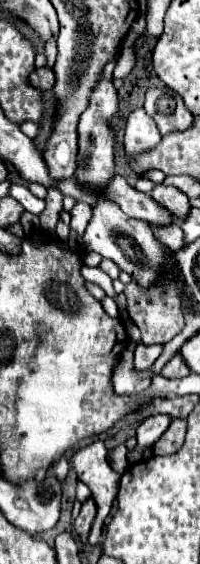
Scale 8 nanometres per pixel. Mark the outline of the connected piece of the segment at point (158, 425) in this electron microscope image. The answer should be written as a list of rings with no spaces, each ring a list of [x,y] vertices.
[[[155,413],[155,415],[149,415],[143,419],[143,423],[137,427],[137,449],[131,451],[127,455],[129,463],[135,463],[135,461],[141,461],[141,453],[145,447],[151,447],[163,433],[165,429],[169,427],[171,423],[171,417],[169,415],[161,415],[161,413]]]

